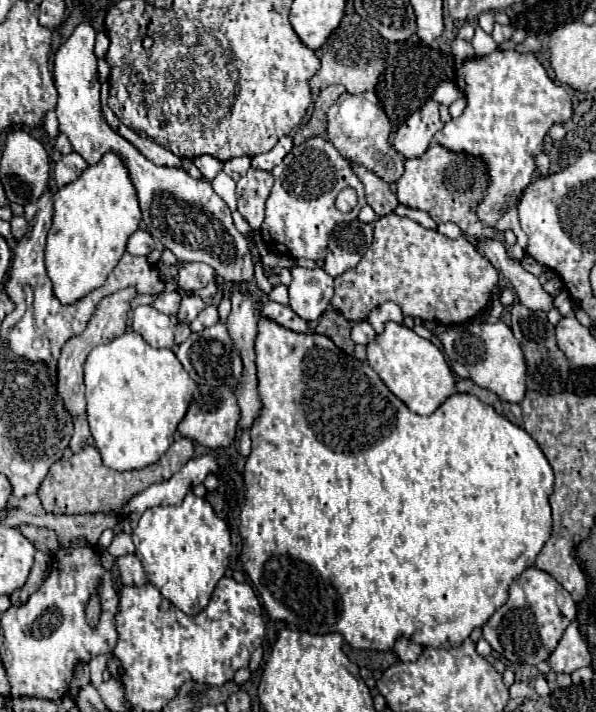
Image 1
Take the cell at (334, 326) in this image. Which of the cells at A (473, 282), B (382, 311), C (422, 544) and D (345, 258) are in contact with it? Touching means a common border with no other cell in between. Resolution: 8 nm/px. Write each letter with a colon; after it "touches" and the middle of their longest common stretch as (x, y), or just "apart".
A: touches (341, 313)
B: apart
C: touches (333, 342)
D: apart

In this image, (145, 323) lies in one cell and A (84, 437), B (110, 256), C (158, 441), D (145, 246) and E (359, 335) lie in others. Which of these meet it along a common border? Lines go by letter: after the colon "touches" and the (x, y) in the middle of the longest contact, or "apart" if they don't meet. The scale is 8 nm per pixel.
A: apart
B: apart
C: touches (148, 343)
D: apart
E: apart

